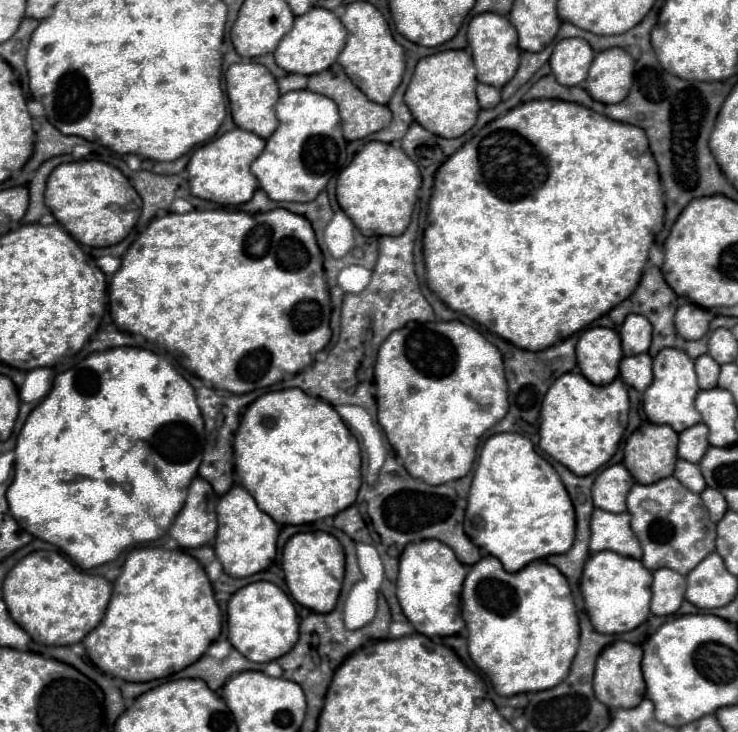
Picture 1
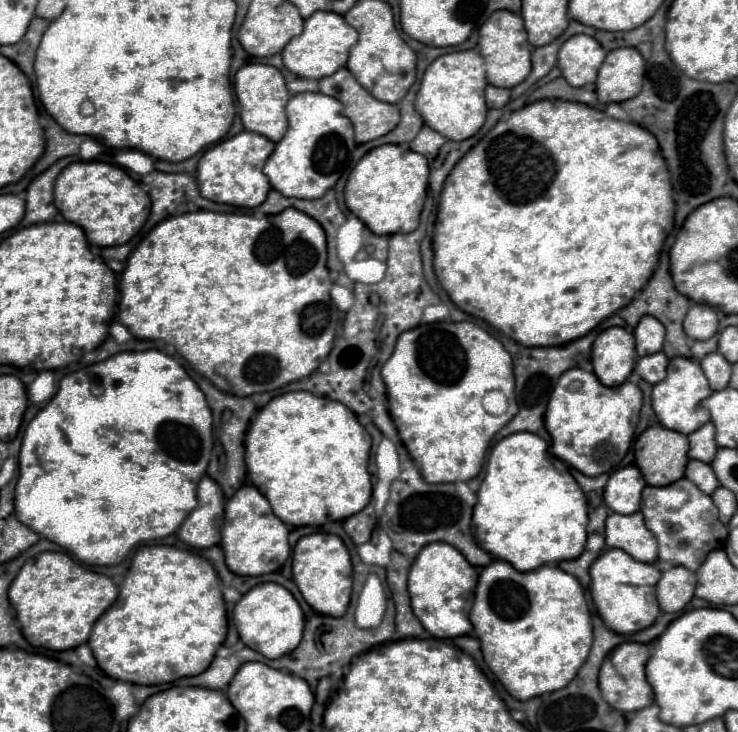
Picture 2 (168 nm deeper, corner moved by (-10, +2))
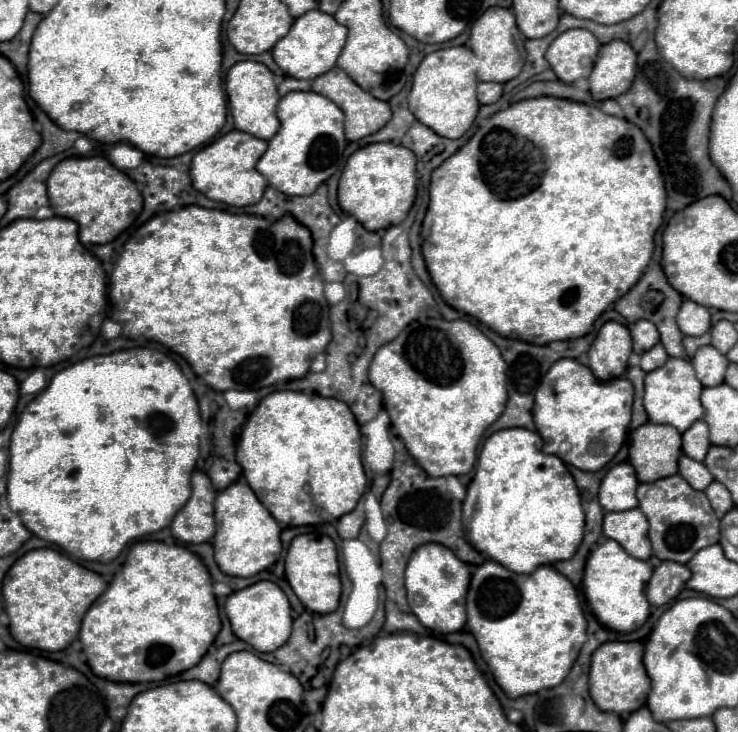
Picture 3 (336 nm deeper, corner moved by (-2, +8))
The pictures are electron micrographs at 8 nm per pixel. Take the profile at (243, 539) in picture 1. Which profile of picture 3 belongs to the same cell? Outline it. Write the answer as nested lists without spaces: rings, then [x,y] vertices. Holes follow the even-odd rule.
[[[232,483],[218,493],[214,501],[214,517],[216,535],[212,539],[212,547],[222,573],[230,577],[252,577],[276,563],[282,551],[282,529],[246,483]]]

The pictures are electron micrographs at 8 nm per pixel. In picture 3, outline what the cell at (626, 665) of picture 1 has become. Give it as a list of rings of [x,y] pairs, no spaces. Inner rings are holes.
[[[608,641],[594,651],[590,665],[590,697],[600,711],[624,715],[642,707],[642,697],[650,691],[650,679],[642,665],[642,651],[644,645],[638,641]]]

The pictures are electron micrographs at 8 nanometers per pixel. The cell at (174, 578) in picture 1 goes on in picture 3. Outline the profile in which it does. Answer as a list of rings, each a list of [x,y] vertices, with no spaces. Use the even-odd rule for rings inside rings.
[[[138,541],[128,553],[122,573],[114,575],[108,589],[86,611],[80,641],[94,675],[116,683],[154,683],[194,667],[206,655],[218,631],[220,615],[212,593],[212,577],[200,557],[182,545]]]

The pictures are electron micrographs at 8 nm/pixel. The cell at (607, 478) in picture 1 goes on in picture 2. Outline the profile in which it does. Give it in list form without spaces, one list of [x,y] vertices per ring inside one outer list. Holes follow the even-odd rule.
[[[626,465],[614,471],[604,489],[604,503],[622,515],[640,511],[640,493],[646,487],[636,465]]]

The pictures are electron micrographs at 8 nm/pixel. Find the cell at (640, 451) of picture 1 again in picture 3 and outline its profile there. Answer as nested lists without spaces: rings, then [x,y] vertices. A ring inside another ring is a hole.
[[[644,423],[632,431],[632,445],[630,445],[630,465],[636,469],[636,477],[640,483],[658,481],[662,477],[670,477],[678,471],[678,459],[682,455],[682,437],[678,429],[672,425],[656,425]]]

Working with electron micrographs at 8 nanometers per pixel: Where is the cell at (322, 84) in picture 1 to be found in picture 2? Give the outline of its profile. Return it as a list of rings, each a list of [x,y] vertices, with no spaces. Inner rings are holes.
[[[346,67],[338,69],[334,75],[322,77],[322,79],[320,79],[320,91],[322,91],[324,95],[330,95],[330,97],[338,99],[338,101],[344,105],[346,117],[348,117],[348,119],[352,121],[352,125],[354,125],[354,139],[356,139],[356,143],[366,143],[366,141],[378,139],[378,137],[390,133],[390,131],[398,125],[398,121],[400,121],[400,111],[398,111],[398,107],[374,99],[374,97],[354,79],[354,75],[352,75]]]

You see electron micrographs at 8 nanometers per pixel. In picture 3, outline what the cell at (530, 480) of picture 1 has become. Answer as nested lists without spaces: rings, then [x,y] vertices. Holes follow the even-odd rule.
[[[516,427],[496,431],[484,441],[474,479],[470,481],[462,503],[462,525],[466,539],[486,559],[498,561],[512,573],[530,575],[540,565],[552,565],[574,557],[578,545],[582,543],[584,511],[578,487],[568,467],[558,457],[542,453],[542,439],[536,431]]]

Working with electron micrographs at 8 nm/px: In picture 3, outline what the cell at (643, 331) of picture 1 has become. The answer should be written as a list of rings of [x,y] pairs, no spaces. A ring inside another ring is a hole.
[[[640,319],[640,321],[632,323],[630,333],[632,333],[632,341],[634,341],[634,353],[638,353],[638,355],[652,349],[660,341],[656,325],[646,321],[646,319]]]

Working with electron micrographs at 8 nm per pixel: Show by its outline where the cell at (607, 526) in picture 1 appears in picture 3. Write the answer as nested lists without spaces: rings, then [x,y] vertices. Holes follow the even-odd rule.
[[[640,509],[606,513],[604,535],[618,541],[632,557],[646,561],[652,555],[648,539],[648,521]]]

